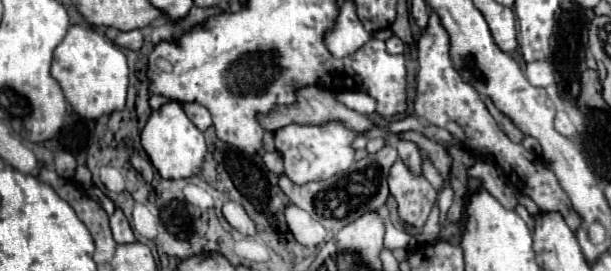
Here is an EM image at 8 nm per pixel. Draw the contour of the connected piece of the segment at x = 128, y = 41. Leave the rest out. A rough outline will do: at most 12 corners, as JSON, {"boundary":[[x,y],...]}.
{"boundary":[[109,27],[105,35],[119,47],[139,51],[139,29],[119,31]]}

